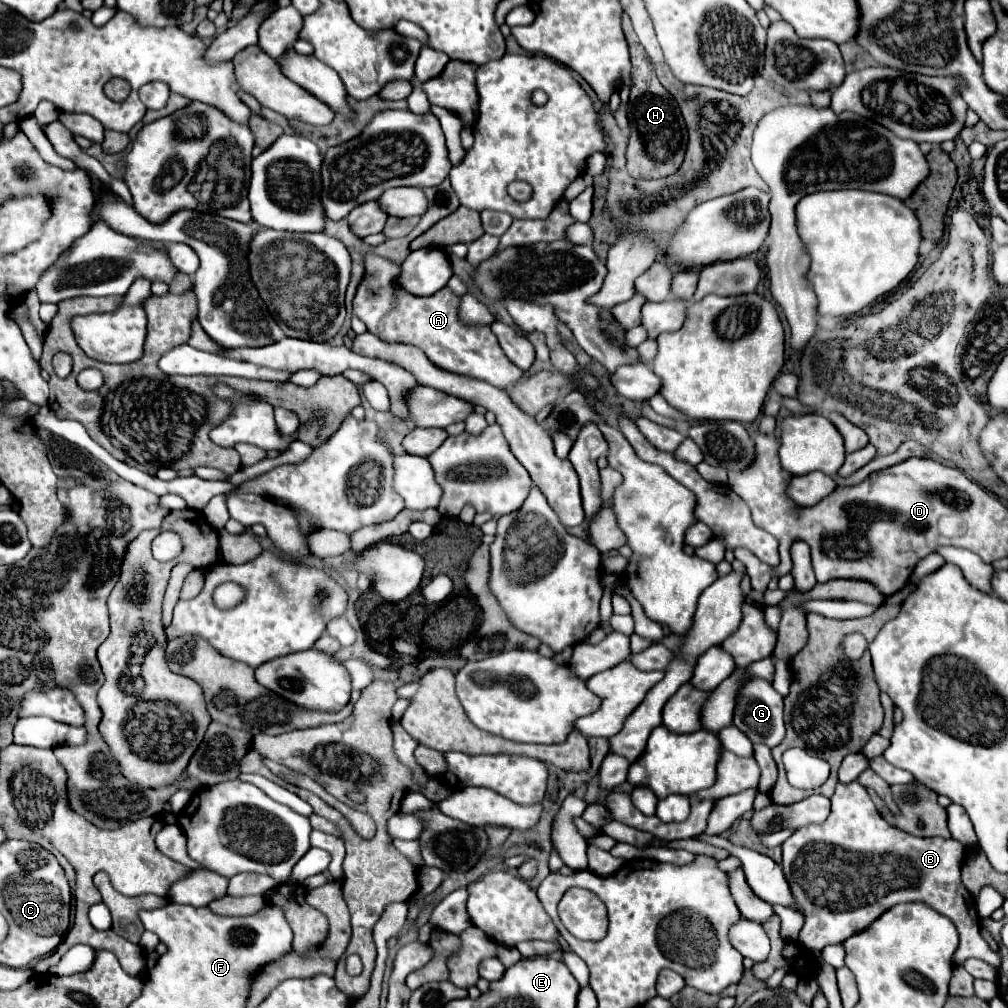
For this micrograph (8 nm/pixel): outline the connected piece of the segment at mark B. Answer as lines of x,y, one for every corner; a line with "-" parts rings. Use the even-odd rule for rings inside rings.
857,782
837,784
831,798
831,814
823,824
811,824
799,828
783,842
783,872
791,884
791,892
797,904
803,908
805,924
799,932
799,942
807,950
823,950
829,944
841,944
849,936
865,930
873,920
877,920
885,910
901,902
925,902
931,904
939,914
947,916
959,930
959,948
955,952
955,964
961,966
967,958
987,960
995,970
1001,966
999,952
993,952
979,934
979,916
975,908
975,898
965,890
959,894
961,886
961,864
965,846
957,840
945,838
921,838
907,834
881,818
867,790

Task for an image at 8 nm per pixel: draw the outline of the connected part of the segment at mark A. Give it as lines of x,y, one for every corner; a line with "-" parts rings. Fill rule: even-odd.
375,254
365,256
365,276
353,298
353,314
365,322
365,326
371,334
375,334
377,338
383,338
385,342
401,342
401,344
417,346
425,352
425,356
431,360
431,364
435,364
441,370
449,370
453,374
465,374
469,378
485,380
491,386
497,386
503,390
507,390
519,382
519,378
523,376
523,370
519,370
515,364
511,364
511,360
507,360
507,356
501,350
497,336
491,332
491,328
489,326
467,326
461,322
461,318
459,318
461,296
457,296
449,288
441,288
433,296
407,294
405,288
399,288
399,282
397,282
399,272
401,272
401,264
397,264
393,260
387,260
383,256
375,256

